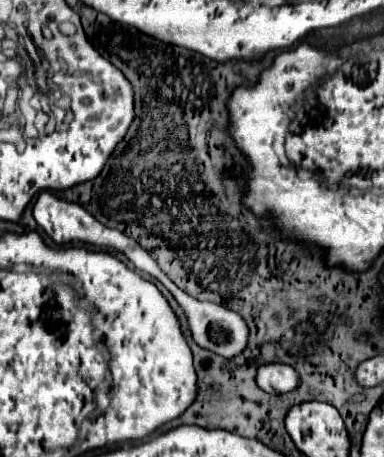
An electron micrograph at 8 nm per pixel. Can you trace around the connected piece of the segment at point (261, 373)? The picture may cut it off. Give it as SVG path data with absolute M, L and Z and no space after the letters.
M262 364L256 370L256 384L268 394L282 394L298 386L298 374L284 364Z

